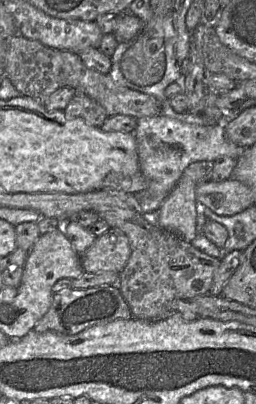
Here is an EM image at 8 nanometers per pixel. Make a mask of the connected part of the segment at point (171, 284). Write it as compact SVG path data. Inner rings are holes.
M113 209L97 213L110 228L121 231L129 239L131 255L119 274L117 287L133 318L154 319L159 308L169 301L190 300L209 293L220 259L200 251L170 231L149 224L137 210Z

